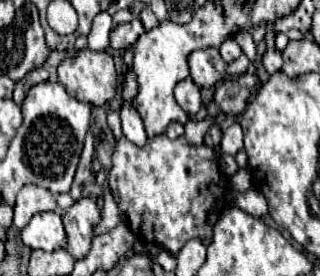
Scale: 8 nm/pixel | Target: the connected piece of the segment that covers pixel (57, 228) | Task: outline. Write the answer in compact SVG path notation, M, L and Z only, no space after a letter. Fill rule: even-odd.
M43 212L35 214L31 222L21 230L21 240L27 248L43 248L43 250L57 250L63 248L65 230L61 214L55 212Z

